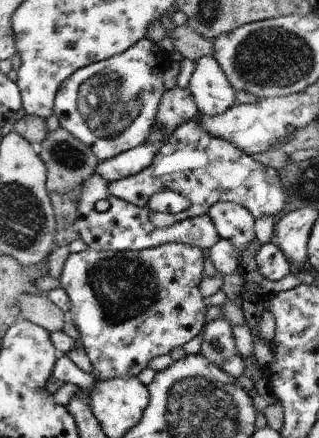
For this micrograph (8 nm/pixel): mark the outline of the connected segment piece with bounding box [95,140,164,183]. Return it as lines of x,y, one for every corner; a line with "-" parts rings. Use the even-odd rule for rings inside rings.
164,140
153,145
146,142
120,153
118,156
99,161
95,173
109,183
138,174
138,172
150,166
156,151
163,142

